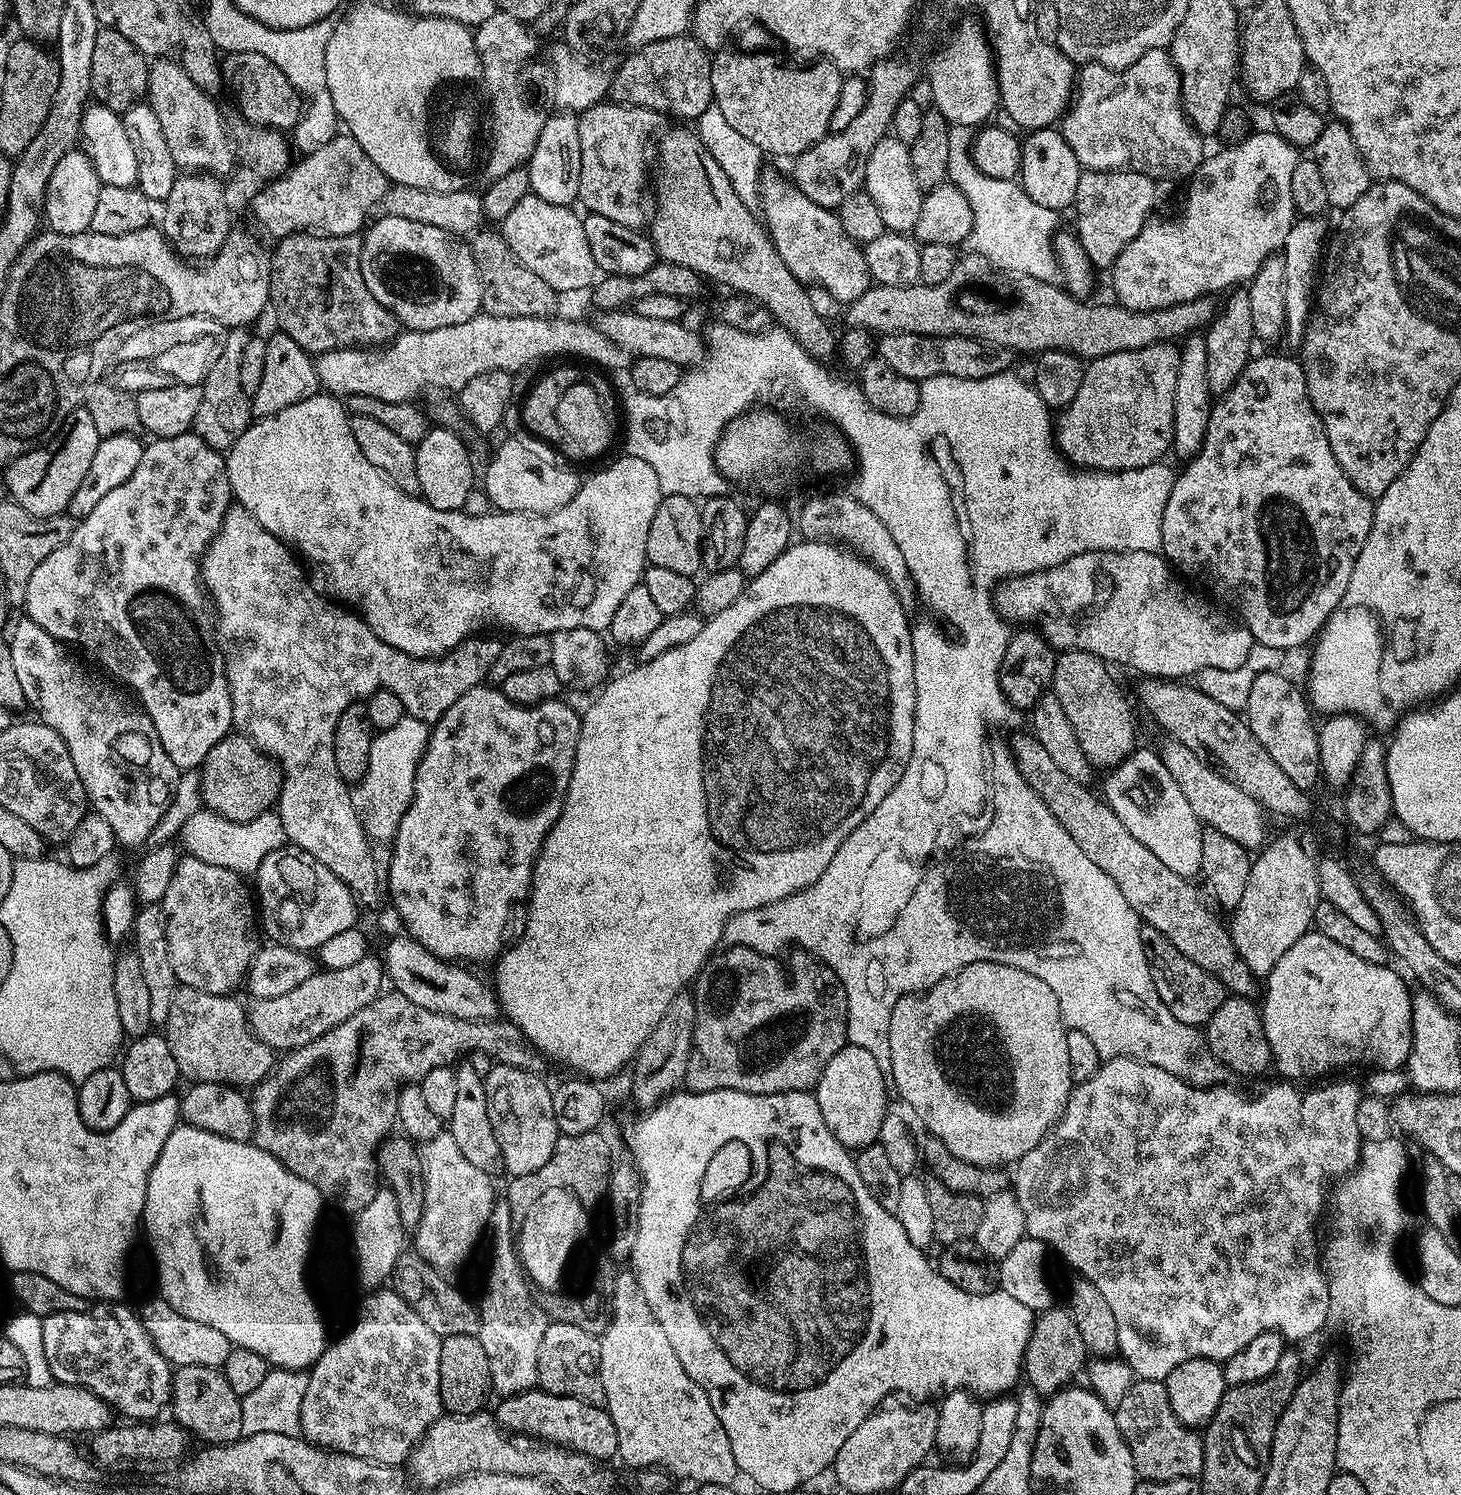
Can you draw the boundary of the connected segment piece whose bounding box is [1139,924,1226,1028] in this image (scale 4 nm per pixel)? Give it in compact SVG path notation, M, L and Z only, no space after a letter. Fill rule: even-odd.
M1144 924L1141 925L1139 937L1142 939L1147 965L1150 966L1151 980L1163 1005L1170 1010L1174 1018L1178 1019L1178 1022L1199 1028L1207 1025L1214 1011L1218 1010L1226 999L1223 983L1217 979L1215 973L1208 972L1193 960L1186 958L1160 930Z

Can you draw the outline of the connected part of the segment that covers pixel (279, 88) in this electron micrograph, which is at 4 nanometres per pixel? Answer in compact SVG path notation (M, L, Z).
M229 52L220 60L220 74L223 87L232 91L232 96L236 99L237 106L240 107L237 108L239 115L251 124L277 130L291 130L300 121L302 97L296 89L290 86L286 76L274 66L274 62L270 62L270 58L262 58L262 54L257 52Z

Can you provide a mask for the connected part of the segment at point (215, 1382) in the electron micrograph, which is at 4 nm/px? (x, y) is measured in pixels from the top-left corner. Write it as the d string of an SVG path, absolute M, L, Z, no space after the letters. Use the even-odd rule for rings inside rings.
M182 1366L172 1373L171 1419L193 1437L201 1436L209 1445L232 1444L244 1435L241 1399L234 1394L233 1387L226 1382L219 1368Z

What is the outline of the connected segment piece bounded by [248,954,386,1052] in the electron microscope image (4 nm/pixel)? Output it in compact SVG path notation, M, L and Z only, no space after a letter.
M369 954L341 970L321 969L305 982L276 998L256 1000L249 1009L249 1023L260 1041L273 1050L289 1052L308 1045L314 1038L328 1033L336 1025L353 1017L377 999L384 986L386 974L379 957Z

